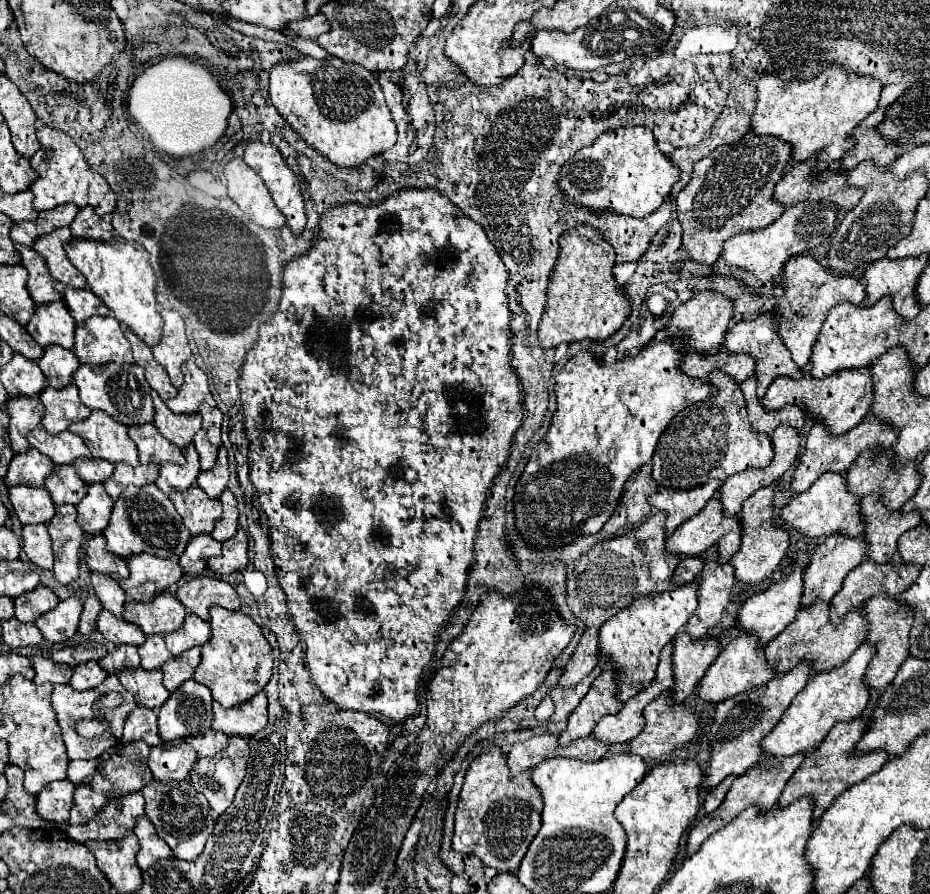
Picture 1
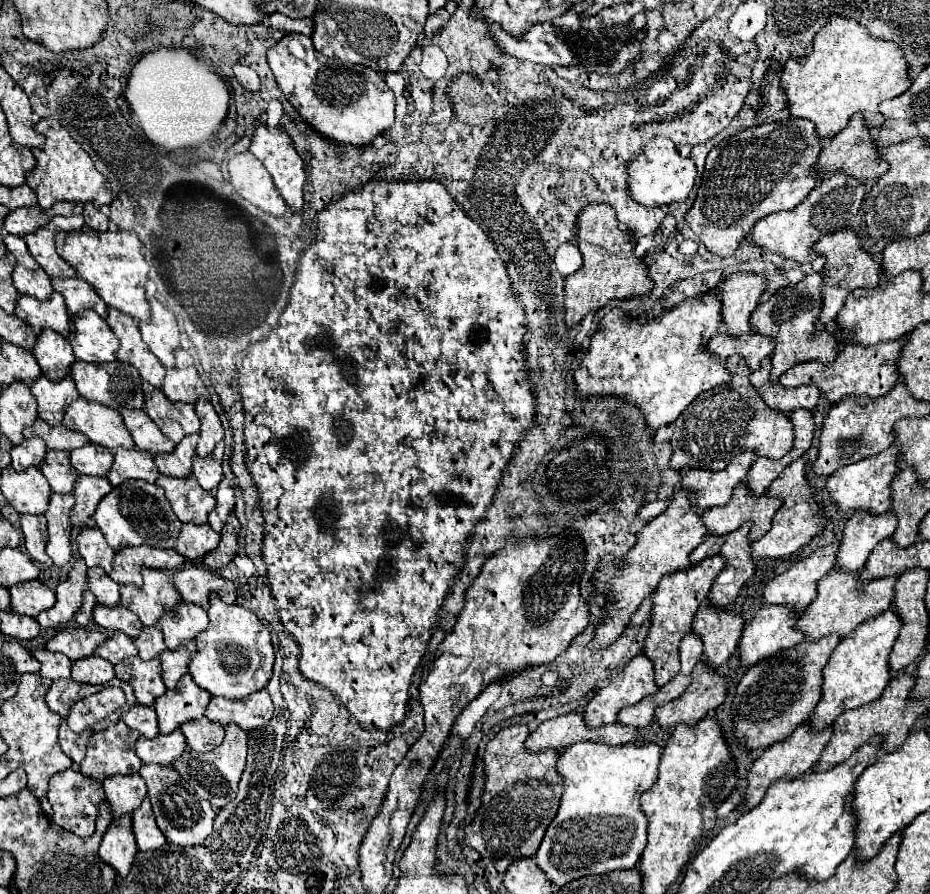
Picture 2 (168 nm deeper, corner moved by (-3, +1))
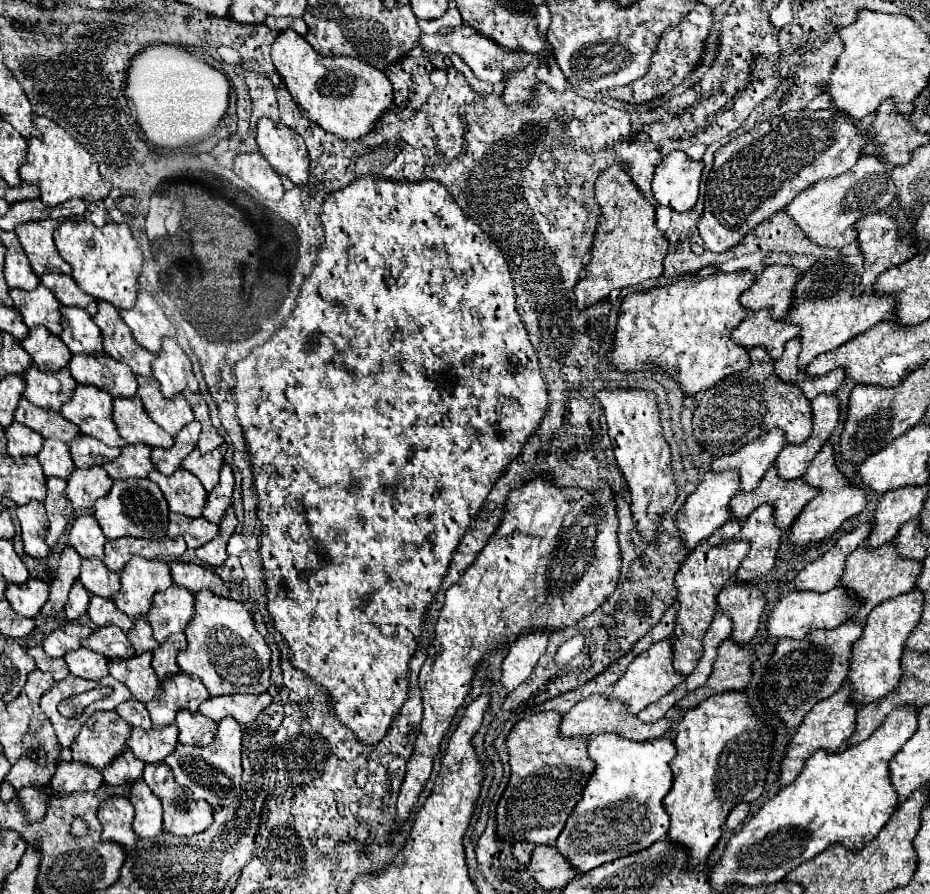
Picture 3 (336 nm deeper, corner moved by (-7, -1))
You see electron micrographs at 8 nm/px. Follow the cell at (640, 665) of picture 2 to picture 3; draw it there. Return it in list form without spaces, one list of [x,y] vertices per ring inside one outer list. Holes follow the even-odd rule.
[[[662,640],[662,642],[652,644],[646,652],[642,652],[638,658],[634,658],[630,662],[626,674],[614,684],[614,692],[608,698],[610,700],[620,700],[622,704],[626,704],[628,714],[636,716],[640,710],[644,710],[646,706],[654,704],[662,696],[666,696],[670,690],[674,690],[682,680],[684,680],[684,676],[680,676],[672,670],[670,640]]]

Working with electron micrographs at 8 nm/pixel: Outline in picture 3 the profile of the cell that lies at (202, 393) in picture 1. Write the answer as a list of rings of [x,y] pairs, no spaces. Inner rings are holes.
[[[172,338],[162,340],[162,352],[152,362],[152,374],[162,386],[162,394],[172,400],[172,396],[182,394],[190,388],[198,392],[198,382],[192,372],[192,362],[186,352]]]

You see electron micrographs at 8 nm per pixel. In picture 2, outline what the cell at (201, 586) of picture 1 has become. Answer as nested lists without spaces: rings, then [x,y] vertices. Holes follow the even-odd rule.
[[[200,566],[174,572],[172,582],[180,592],[182,600],[196,602],[198,606],[208,606],[210,592],[216,592],[226,604],[232,604],[236,600],[236,588],[230,580]]]

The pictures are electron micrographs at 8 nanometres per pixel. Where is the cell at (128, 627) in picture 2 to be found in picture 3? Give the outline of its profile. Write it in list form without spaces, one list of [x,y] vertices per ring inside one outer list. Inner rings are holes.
[[[92,596],[92,598],[90,598],[88,616],[90,616],[90,620],[92,620],[96,626],[112,626],[112,624],[114,624],[114,626],[122,628],[124,632],[130,630],[132,624],[134,624],[132,618],[124,616],[124,614],[116,608],[114,600],[106,600],[106,598],[100,598],[100,596]]]

